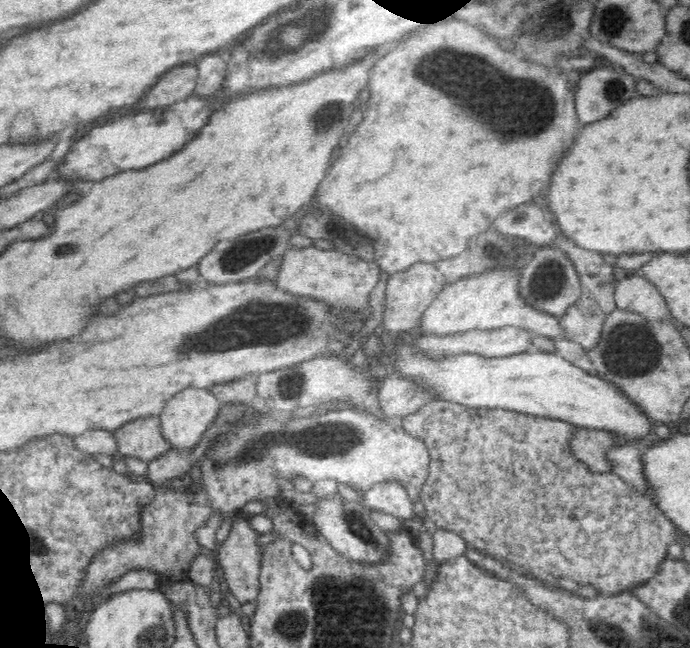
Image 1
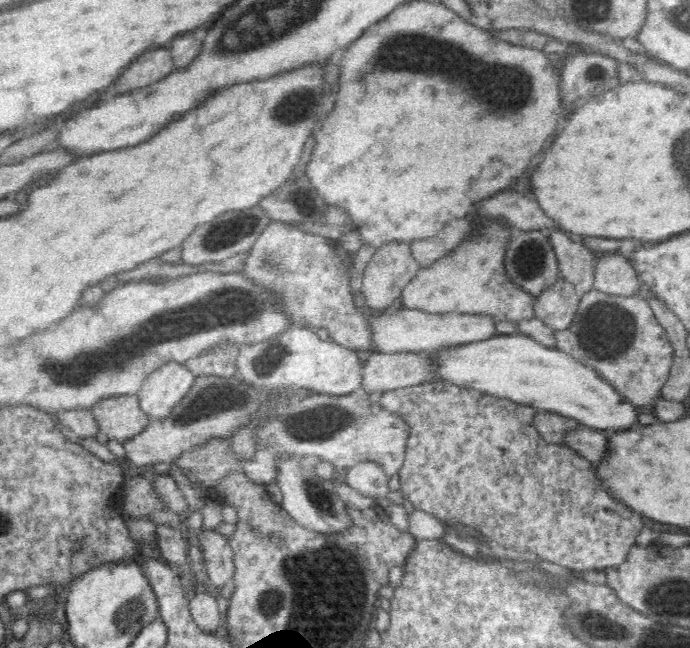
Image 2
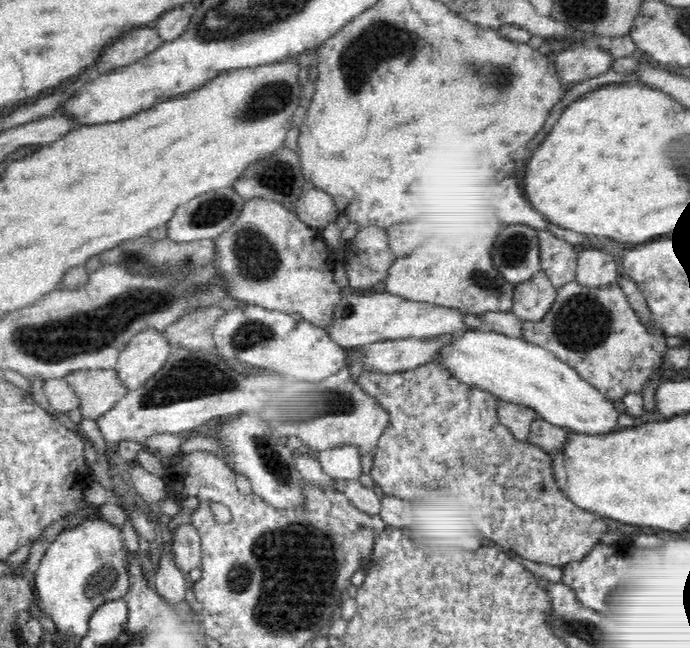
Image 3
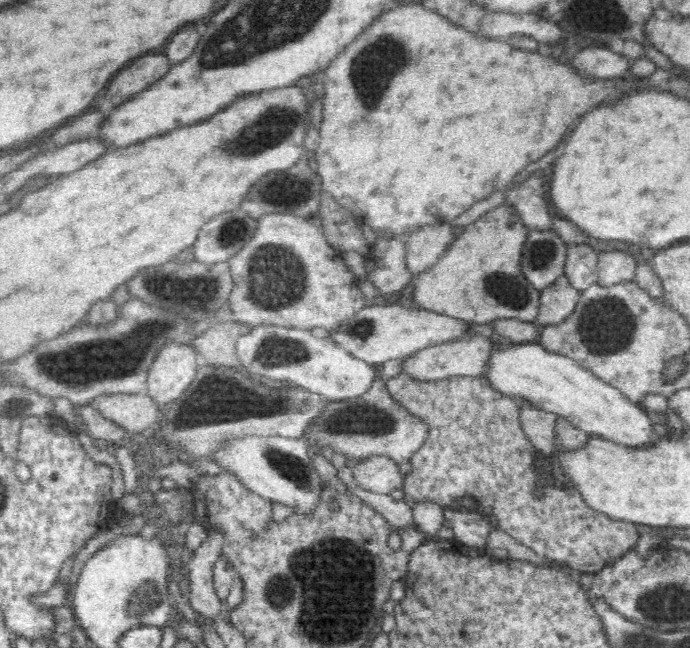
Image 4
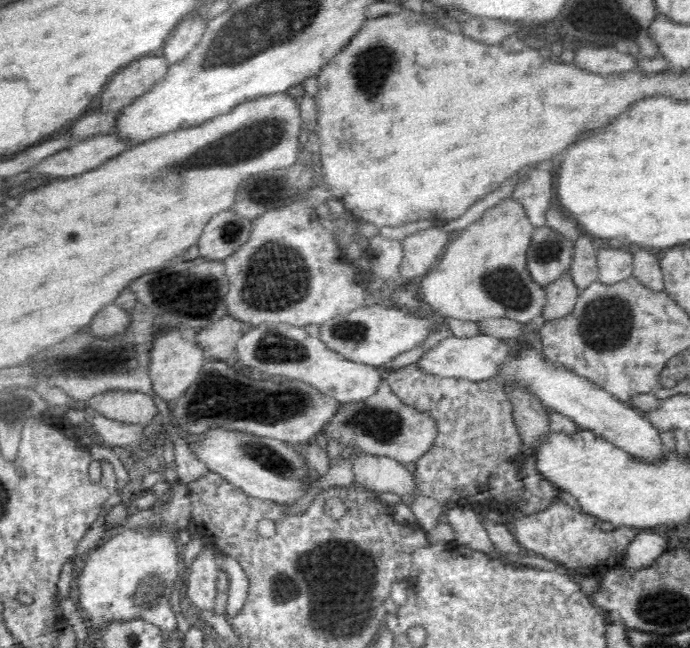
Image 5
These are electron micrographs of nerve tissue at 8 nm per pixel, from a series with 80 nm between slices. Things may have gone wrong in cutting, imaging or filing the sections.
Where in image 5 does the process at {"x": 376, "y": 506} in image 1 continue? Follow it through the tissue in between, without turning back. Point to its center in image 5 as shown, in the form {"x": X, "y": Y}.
{"x": 380, "y": 474}

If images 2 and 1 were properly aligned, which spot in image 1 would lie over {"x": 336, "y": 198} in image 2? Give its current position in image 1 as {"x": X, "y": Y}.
{"x": 360, "y": 217}

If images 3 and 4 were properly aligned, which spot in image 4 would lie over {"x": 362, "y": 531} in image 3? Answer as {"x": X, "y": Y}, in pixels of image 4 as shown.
{"x": 395, "y": 545}

